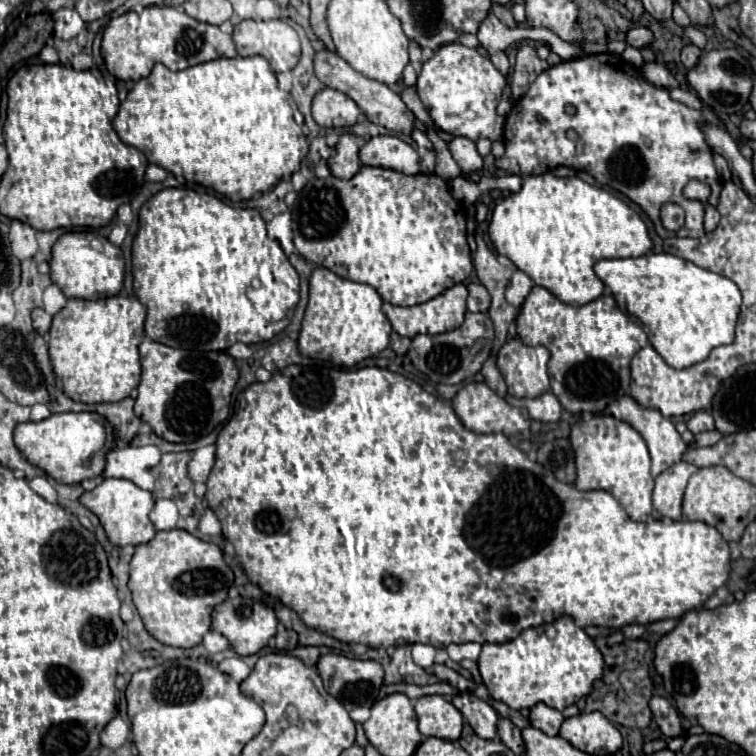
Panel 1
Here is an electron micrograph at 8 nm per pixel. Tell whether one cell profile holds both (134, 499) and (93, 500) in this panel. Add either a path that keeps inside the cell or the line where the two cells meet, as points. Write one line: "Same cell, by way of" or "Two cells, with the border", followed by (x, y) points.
Same cell, by way of (117, 487)

